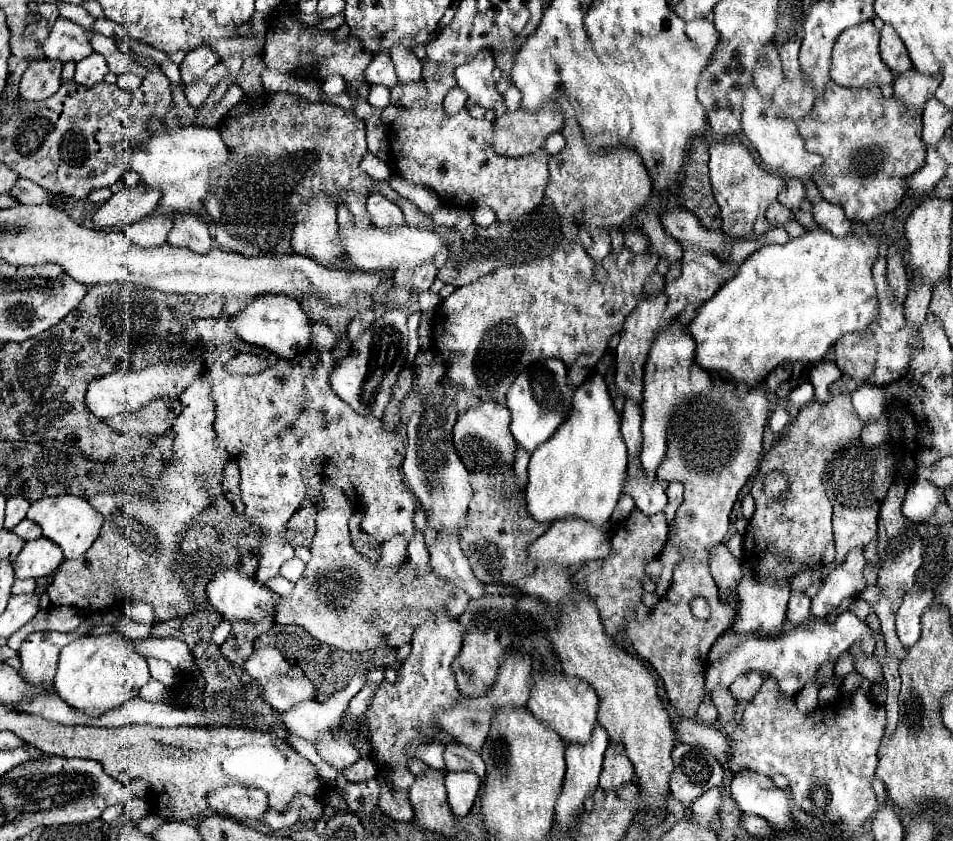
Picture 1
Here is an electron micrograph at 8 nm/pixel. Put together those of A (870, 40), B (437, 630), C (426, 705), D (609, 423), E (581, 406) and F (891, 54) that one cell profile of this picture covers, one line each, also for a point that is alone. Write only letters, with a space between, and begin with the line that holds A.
A
B C
D E
F

